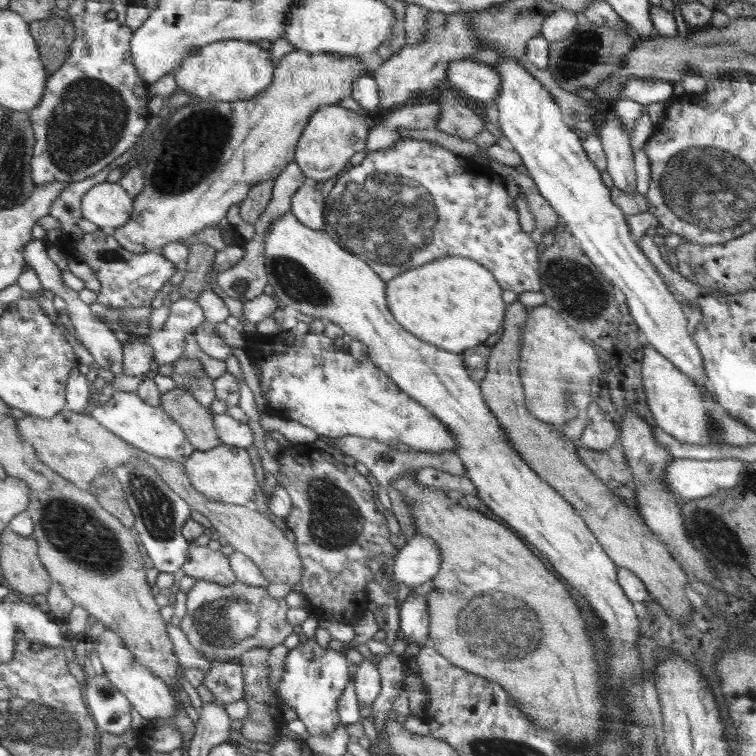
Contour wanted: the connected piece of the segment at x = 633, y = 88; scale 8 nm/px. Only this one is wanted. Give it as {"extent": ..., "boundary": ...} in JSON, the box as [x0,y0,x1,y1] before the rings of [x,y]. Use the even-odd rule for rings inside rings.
{"extent":[620,77,673,105],"boundary":[[[634,77],[625,84],[620,97],[626,96],[642,104],[650,105],[671,98],[673,96],[673,85],[673,83],[665,80]]]}

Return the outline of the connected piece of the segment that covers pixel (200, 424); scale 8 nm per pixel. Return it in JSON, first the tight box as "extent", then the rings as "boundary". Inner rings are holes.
{"extent":[160,387,222,451],"boundary":[[[176,387],[162,394],[160,408],[185,430],[195,450],[210,451],[222,446],[214,427],[214,415],[189,393]]]}

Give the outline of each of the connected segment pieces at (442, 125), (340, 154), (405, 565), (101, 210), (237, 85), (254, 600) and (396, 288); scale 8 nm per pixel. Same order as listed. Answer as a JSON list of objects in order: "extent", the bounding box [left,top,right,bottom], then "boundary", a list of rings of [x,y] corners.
[{"extent":[436,89,485,140],"boundary":[[[448,89],[439,94],[441,118],[437,120],[436,129],[462,140],[473,140],[476,134],[482,132],[485,121],[465,105],[465,98],[461,94],[454,97],[452,93],[453,90]]]},{"extent":[296,104,369,183],"boundary":[[[339,104],[322,107],[310,118],[297,144],[296,164],[307,176],[308,182],[323,183],[338,176],[347,167],[348,161],[356,152],[364,150],[366,136],[369,136],[368,124],[356,111],[346,110]]]},{"extent":[391,533,441,589],"boundary":[[[415,533],[394,556],[391,589],[406,584],[410,589],[432,580],[441,565],[438,545],[426,535]]]},{"extent":[81,182,132,231],"boundary":[[[111,182],[96,184],[81,200],[81,213],[86,220],[105,231],[124,227],[132,218],[132,198],[121,185]]]},{"extent":[175,39,275,102],"boundary":[[[228,39],[210,44],[208,47],[195,49],[175,71],[175,81],[179,92],[185,91],[190,96],[200,99],[232,102],[254,98],[262,91],[266,91],[275,78],[274,70],[275,68],[272,68],[272,64],[270,64],[270,54],[266,50],[262,50],[260,46],[256,46],[256,43],[248,44],[246,40]]]},{"extent":[180,579,294,663],"boundary":[[[200,579],[186,596],[187,613],[180,628],[188,642],[213,663],[235,662],[253,648],[274,648],[294,630],[289,623],[289,608],[285,599],[271,597],[265,587],[240,581],[223,585]]]},{"extent":[386,256,506,353],"boundary":[[[450,256],[433,260],[422,268],[414,268],[389,280],[386,297],[390,312],[414,336],[422,336],[422,340],[428,340],[430,344],[438,345],[438,348],[444,348],[448,352],[461,353],[467,348],[482,345],[505,320],[506,304],[502,302],[502,288],[496,281],[493,273],[478,261]]]}]

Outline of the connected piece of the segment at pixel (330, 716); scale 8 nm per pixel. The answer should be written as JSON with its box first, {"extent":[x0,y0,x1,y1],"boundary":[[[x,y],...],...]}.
{"extent":[274,637,352,738],"boundary":[[[314,637],[309,638],[287,651],[284,670],[274,693],[284,705],[296,711],[309,736],[334,738],[332,732],[339,724],[339,700],[345,686],[352,680],[351,670],[344,652],[334,651],[330,647],[322,648]]]}

